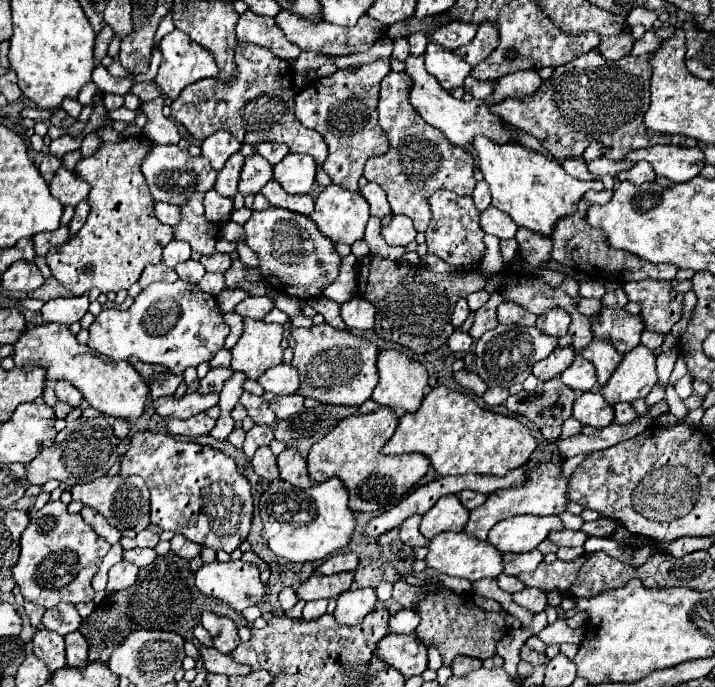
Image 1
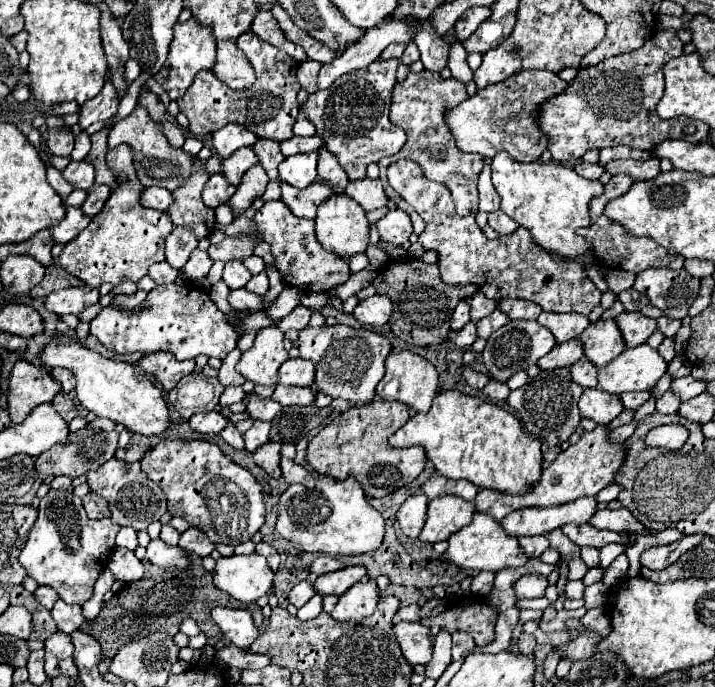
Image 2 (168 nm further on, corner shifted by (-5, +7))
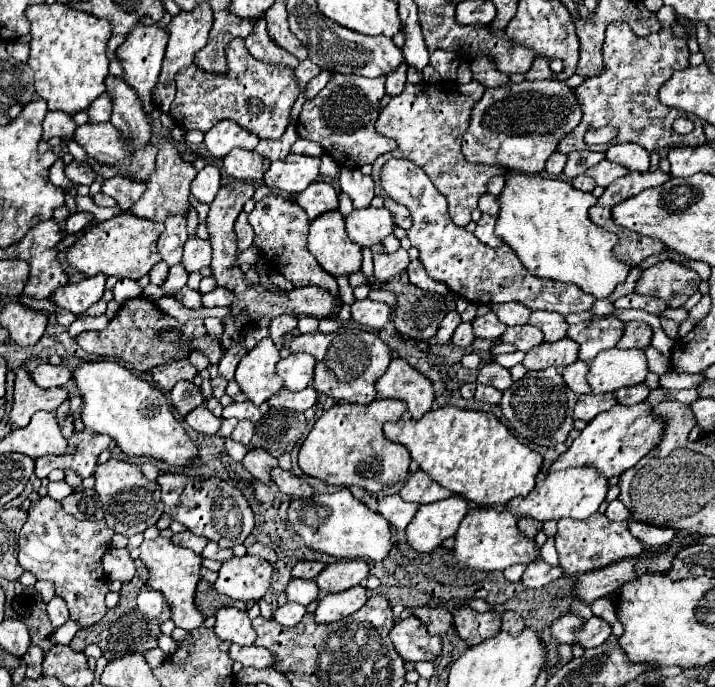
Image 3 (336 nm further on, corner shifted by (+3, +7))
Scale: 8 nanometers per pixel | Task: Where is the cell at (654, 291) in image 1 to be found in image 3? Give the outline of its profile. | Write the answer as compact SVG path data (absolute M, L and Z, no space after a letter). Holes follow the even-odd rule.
M665 260L643 270L641 280L637 282L635 292L661 298L671 308L679 308L699 290L699 276L691 268Z

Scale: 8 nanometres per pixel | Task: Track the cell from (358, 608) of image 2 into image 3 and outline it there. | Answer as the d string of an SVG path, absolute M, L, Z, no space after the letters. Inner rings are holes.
M353 586L345 592L327 594L319 600L319 606L315 610L317 624L329 624L335 620L341 620L353 612L357 612L367 600L367 590L363 586Z

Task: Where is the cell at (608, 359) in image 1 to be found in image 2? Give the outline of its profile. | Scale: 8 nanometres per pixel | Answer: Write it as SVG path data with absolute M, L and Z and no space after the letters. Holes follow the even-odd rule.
M599 320L595 324L589 324L579 338L585 346L587 360L591 360L597 368L607 366L625 350L623 336L613 320Z

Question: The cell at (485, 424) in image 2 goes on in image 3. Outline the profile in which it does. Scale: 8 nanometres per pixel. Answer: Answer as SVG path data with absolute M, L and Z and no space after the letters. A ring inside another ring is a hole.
M445 406L427 412L419 422L387 422L383 434L403 444L431 480L481 508L505 506L515 496L527 496L543 464L543 456L523 446L491 412Z

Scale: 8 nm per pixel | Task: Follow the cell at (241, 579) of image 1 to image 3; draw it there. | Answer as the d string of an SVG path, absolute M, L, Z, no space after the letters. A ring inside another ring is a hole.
M249 554L243 558L235 556L223 562L215 588L231 600L259 602L271 586L271 574L273 566L269 562Z

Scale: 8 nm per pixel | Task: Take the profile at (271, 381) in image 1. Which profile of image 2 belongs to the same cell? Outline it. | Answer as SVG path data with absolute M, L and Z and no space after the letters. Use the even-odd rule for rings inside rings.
M289 358L279 368L279 380L281 386L311 386L315 378L315 366L311 360L303 358Z

